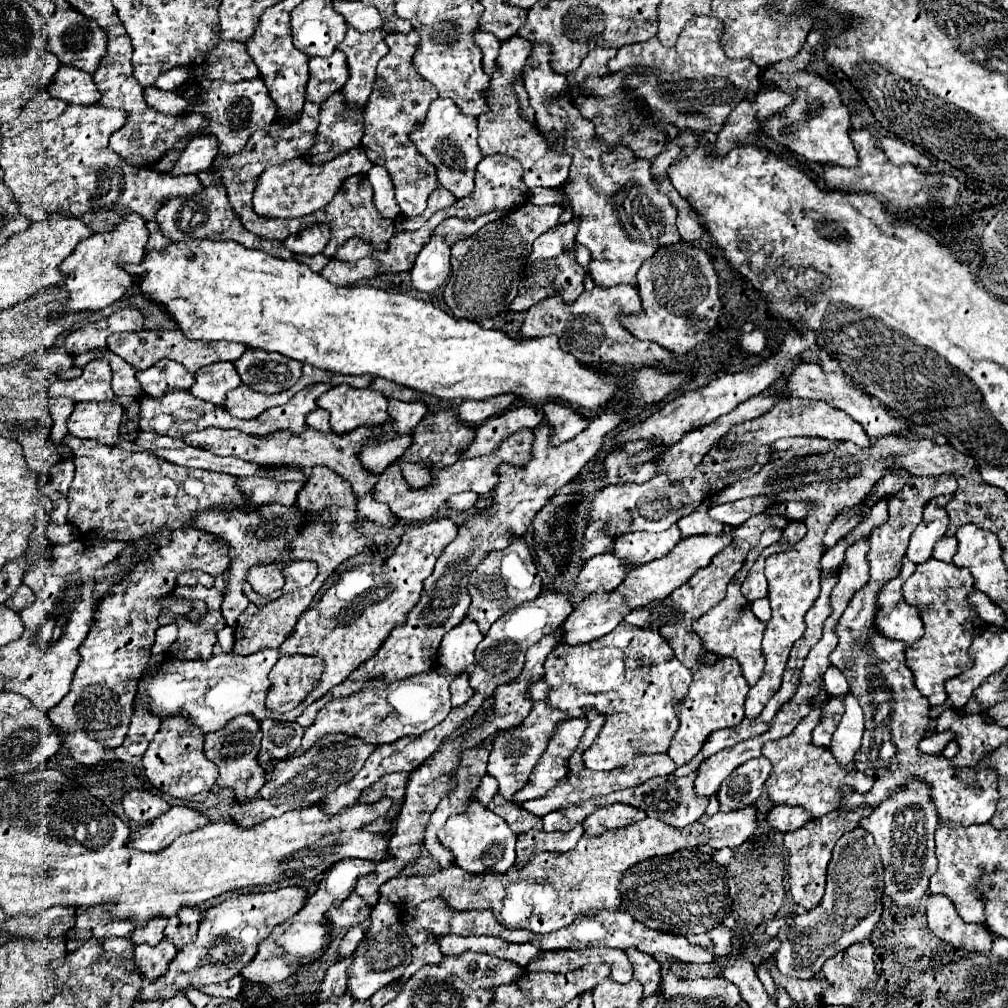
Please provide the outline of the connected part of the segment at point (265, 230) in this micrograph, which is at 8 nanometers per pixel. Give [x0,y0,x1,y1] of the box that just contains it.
[210,102,320,242]

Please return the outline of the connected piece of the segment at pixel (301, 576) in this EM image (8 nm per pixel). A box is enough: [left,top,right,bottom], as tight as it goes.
[282,560,318,592]

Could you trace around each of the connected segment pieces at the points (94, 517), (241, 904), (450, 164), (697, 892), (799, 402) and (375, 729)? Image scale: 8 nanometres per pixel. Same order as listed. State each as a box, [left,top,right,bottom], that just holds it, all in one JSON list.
[[64,436,312,626],[142,886,308,1000],[410,97,482,200],[620,850,732,936],[718,398,870,448],[296,666,452,756]]

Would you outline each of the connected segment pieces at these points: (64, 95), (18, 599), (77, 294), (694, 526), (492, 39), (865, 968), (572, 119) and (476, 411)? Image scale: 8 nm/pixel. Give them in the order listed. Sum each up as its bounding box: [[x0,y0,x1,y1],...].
[[48,66,100,106],[4,582,32,612],[60,214,148,316],[678,506,724,536],[474,30,500,74],[820,941,876,1004],[524,44,684,286],[458,396,514,424]]

